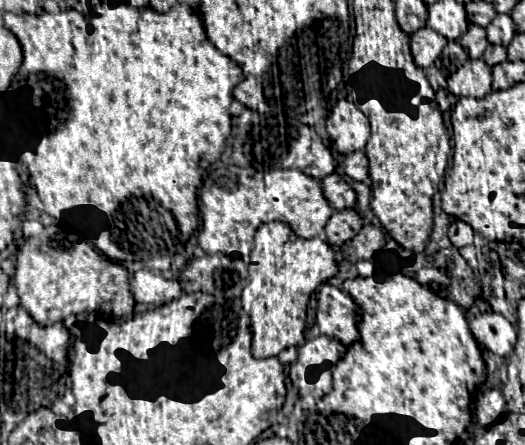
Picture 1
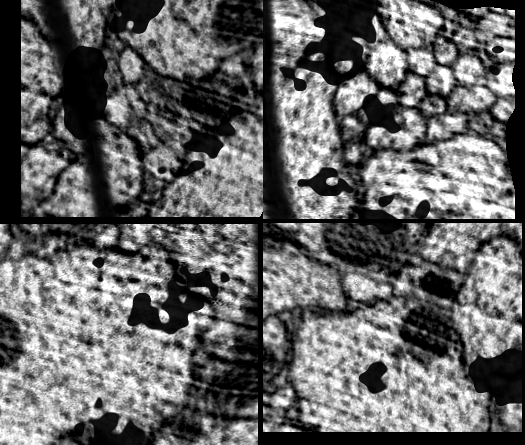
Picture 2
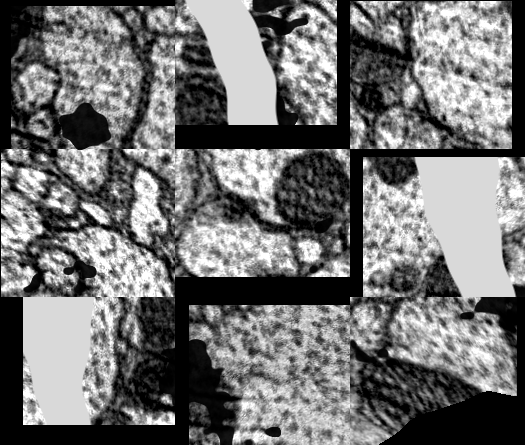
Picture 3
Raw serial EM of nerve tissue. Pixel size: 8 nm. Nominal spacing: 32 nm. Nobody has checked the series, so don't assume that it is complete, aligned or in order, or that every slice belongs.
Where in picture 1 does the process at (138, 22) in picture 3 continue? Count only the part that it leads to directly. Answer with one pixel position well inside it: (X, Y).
(436, 80)

